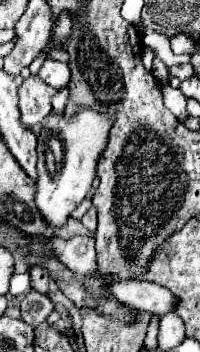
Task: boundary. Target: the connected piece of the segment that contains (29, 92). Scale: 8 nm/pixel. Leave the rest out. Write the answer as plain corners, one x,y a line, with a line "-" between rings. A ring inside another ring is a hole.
38,76
26,78
18,90
18,110
22,126
30,128
40,120
44,120
52,112
50,100
54,94
56,90
44,86
44,82
38,80

